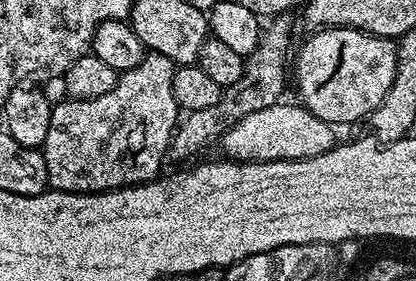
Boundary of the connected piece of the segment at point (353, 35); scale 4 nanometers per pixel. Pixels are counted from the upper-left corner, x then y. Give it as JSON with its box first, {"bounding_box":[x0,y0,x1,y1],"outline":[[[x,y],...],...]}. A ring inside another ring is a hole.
{"bounding_box":[297,28,397,124],"outline":[[[321,28],[301,46],[297,54],[297,94],[300,105],[306,106],[319,120],[330,124],[337,122],[357,122],[368,119],[369,113],[387,96],[391,80],[395,80],[397,71],[397,47],[394,39],[380,38],[374,34],[365,34],[362,30],[343,30],[340,28]]]}

